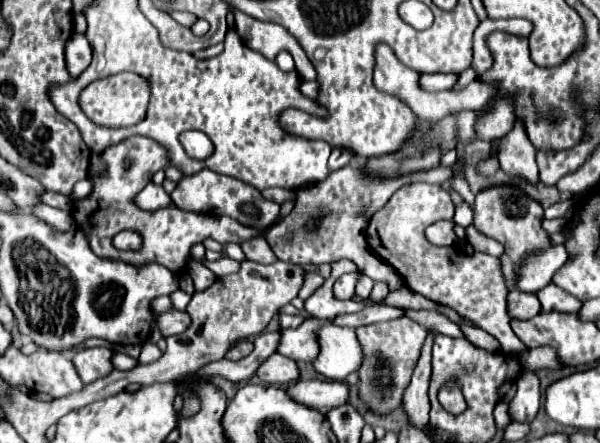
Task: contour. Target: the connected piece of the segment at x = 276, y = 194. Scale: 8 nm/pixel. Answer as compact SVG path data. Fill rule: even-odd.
M266 188L266 190L262 190L262 196L268 198L268 200L276 200L278 204L282 204L288 198L296 200L296 194L290 192L290 190L284 190L284 188Z

